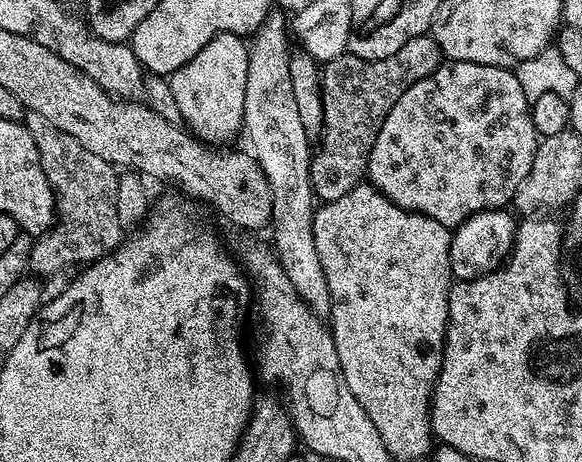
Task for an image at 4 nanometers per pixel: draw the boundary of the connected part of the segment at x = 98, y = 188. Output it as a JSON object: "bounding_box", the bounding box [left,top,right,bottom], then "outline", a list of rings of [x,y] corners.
{"bounding_box":[25,112,125,279],"outline":[[[28,112],[25,124],[33,135],[45,179],[49,179],[55,192],[55,223],[32,244],[30,272],[48,279],[62,269],[86,267],[92,261],[114,254],[125,237],[125,228],[117,217],[116,166],[93,155],[93,151],[85,151],[73,135],[65,135],[65,131],[41,119],[41,115]]]}

